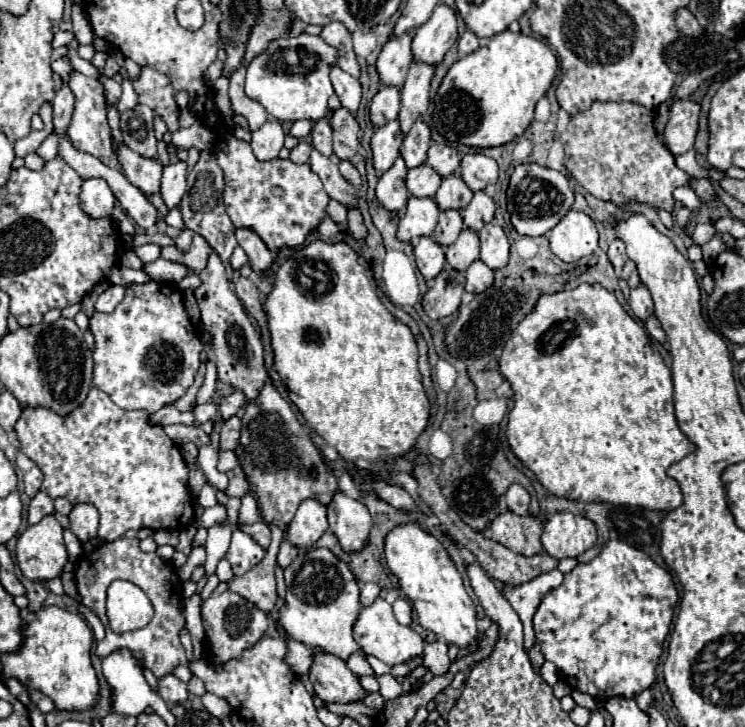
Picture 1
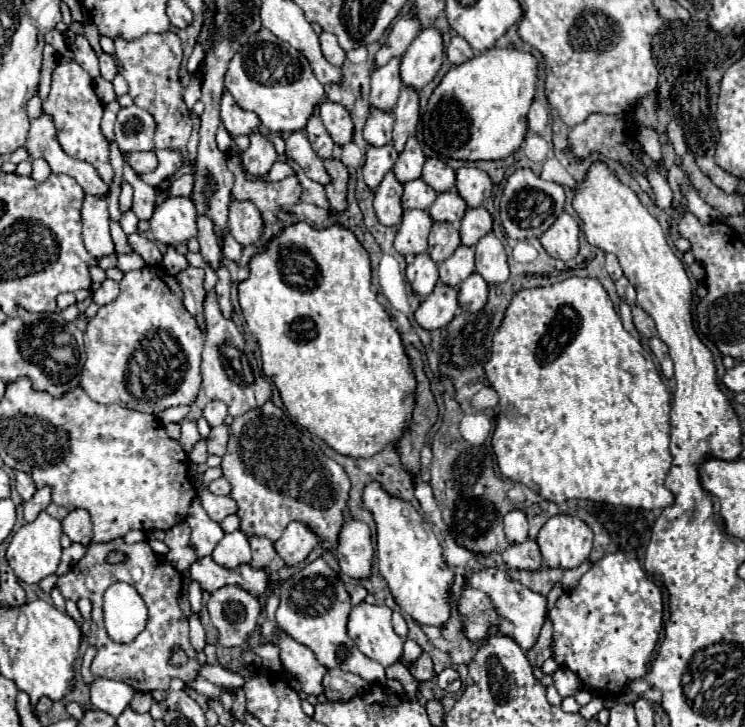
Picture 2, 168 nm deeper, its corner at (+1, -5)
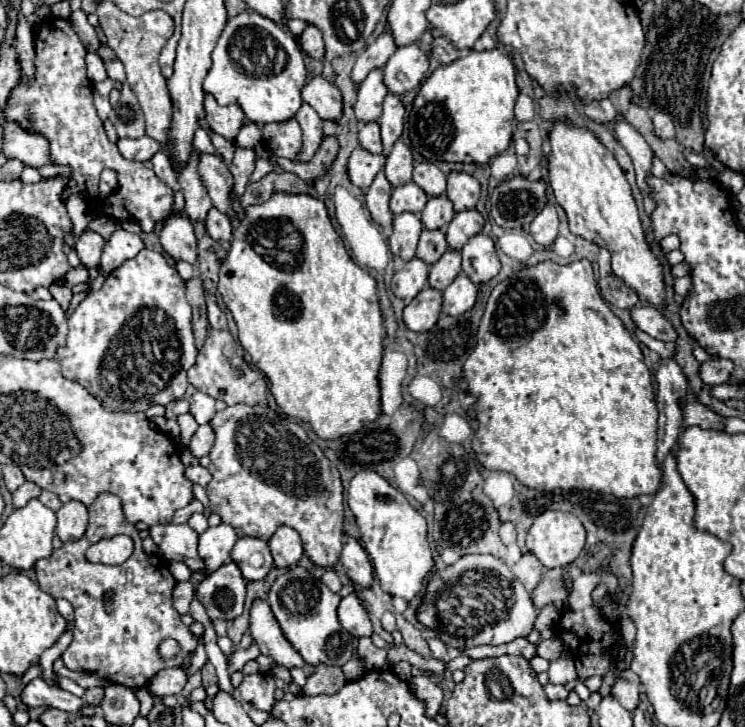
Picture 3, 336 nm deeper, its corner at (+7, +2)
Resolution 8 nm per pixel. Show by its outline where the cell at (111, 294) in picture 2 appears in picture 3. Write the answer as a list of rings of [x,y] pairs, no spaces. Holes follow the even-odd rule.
[[[118,228],[106,248],[104,248],[104,254],[102,254],[102,262],[100,262],[100,268],[104,270],[104,274],[108,276],[114,268],[118,268],[122,262],[126,262],[128,258],[134,258],[140,250],[144,248],[142,240],[138,234],[134,232],[128,232],[124,228]]]

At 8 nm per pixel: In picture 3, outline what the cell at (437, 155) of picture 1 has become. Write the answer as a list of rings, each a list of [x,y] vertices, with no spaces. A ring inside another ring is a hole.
[[[422,162],[414,166],[414,182],[426,192],[426,196],[442,196],[446,192],[446,176],[436,164]]]

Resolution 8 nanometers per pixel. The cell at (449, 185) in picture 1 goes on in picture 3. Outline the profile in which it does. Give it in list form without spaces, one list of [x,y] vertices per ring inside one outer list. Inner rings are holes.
[[[446,196],[430,198],[426,208],[420,214],[422,226],[426,230],[444,230],[452,218],[454,218],[454,208]]]

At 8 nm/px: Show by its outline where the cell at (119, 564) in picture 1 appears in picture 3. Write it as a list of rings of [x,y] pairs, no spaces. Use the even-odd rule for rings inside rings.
[[[104,492],[98,500],[94,500],[94,504],[88,506],[88,514],[88,530],[80,540],[66,542],[62,548],[54,550],[50,558],[42,558],[34,564],[36,580],[44,592],[54,598],[66,598],[74,608],[72,642],[62,654],[64,664],[70,670],[94,672],[112,684],[144,688],[160,670],[180,666],[184,656],[196,650],[198,640],[190,628],[182,624],[180,614],[172,606],[176,580],[168,570],[168,562],[142,550],[142,538],[124,518],[118,496]],[[116,534],[126,534],[134,540],[134,552],[124,564],[90,564],[84,558],[88,546]],[[106,592],[112,594],[108,600]],[[166,638],[176,640],[180,646],[180,652],[174,658],[162,658],[158,654],[158,646]]]

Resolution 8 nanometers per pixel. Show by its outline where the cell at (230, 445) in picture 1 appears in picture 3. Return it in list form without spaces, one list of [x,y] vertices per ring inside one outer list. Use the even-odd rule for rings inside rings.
[[[204,424],[204,426],[198,426],[194,436],[190,438],[188,450],[190,450],[190,454],[194,458],[202,458],[202,456],[206,456],[210,452],[212,444],[214,444],[214,432],[212,432],[212,428],[208,424]]]

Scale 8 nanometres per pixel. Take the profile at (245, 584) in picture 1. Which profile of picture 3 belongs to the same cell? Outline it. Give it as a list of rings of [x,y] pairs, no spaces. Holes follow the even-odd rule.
[[[158,524],[150,528],[150,536],[164,560],[180,560],[188,564],[192,572],[204,572],[204,564],[196,550],[198,534],[188,524]]]

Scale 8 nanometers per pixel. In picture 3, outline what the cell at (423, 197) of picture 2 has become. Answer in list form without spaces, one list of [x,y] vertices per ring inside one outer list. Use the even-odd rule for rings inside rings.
[[[408,182],[404,186],[394,188],[392,200],[390,200],[390,210],[392,214],[402,214],[402,212],[422,212],[428,202],[428,196],[418,188],[414,182]]]

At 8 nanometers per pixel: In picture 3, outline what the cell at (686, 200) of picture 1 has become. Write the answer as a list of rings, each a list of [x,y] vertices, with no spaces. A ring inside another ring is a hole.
[[[614,120],[612,122],[612,130],[616,134],[616,138],[620,140],[620,144],[626,148],[626,152],[630,154],[634,168],[636,168],[636,182],[638,188],[642,192],[648,192],[648,184],[646,184],[646,174],[652,168],[652,156],[654,152],[650,150],[650,146],[646,144],[646,140],[624,120]]]

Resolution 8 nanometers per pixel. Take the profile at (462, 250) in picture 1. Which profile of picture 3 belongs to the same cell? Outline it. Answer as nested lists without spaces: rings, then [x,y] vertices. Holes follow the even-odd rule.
[[[448,250],[448,252],[446,252],[436,264],[432,264],[432,268],[430,268],[430,276],[428,276],[430,288],[442,292],[446,286],[450,286],[450,284],[454,282],[454,278],[462,272],[460,262],[462,262],[460,252],[458,252],[458,250]]]

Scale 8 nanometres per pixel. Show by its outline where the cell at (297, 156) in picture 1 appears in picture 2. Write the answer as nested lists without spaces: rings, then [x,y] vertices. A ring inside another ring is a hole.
[[[276,161],[276,163],[272,165],[272,169],[268,171],[268,181],[280,181],[280,179],[292,175],[292,173],[294,173],[294,171],[292,171],[292,167],[290,167],[288,163]]]

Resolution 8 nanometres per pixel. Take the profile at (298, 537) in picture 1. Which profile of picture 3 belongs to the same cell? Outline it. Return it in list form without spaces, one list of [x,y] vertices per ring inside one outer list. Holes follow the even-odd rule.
[[[280,526],[268,542],[276,568],[290,568],[302,558],[302,542],[296,530]]]

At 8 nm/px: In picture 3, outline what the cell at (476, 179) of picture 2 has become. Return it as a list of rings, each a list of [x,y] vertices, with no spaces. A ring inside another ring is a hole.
[[[452,172],[452,174],[448,174],[448,194],[446,196],[454,204],[456,212],[474,210],[478,198],[480,198],[480,184],[470,174]]]

